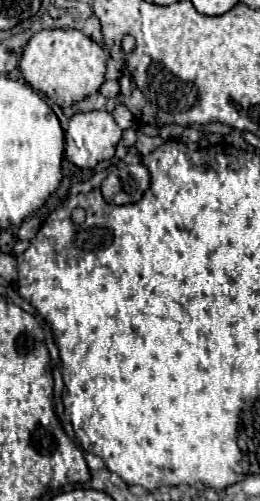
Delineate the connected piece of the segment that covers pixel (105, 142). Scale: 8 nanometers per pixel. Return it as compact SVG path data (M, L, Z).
M108 111L76 113L66 129L66 157L82 169L112 159L122 129Z

